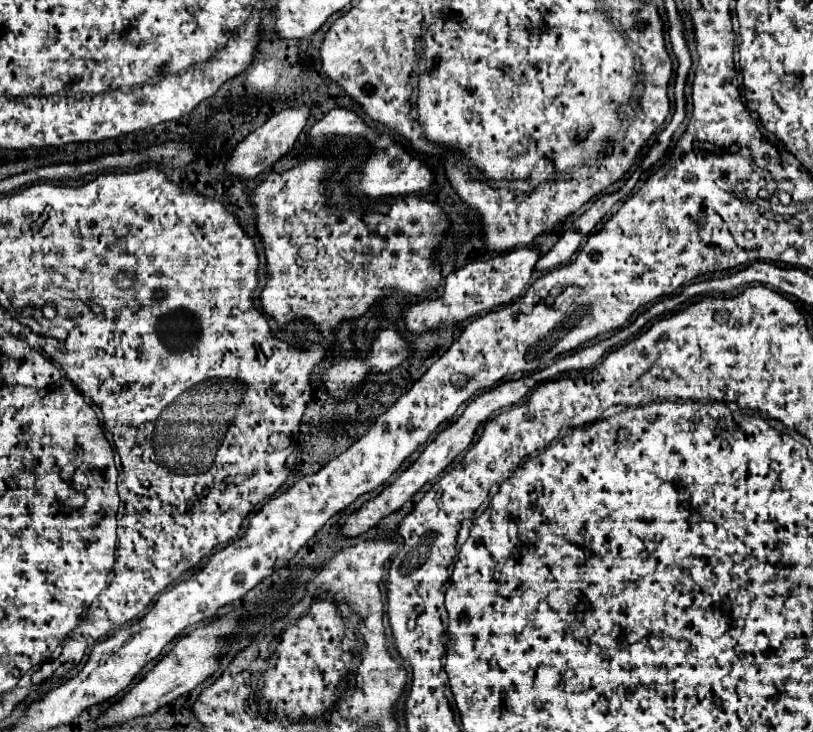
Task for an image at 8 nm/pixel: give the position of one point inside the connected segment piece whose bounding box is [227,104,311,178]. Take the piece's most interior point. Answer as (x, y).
(276, 137)

